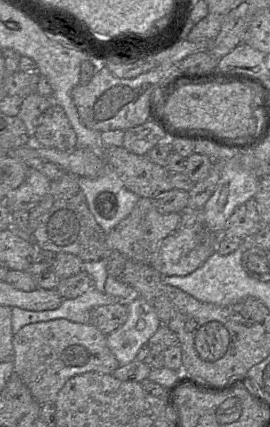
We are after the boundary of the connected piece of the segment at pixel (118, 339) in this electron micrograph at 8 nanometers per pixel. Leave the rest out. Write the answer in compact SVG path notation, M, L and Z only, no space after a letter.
M140 297L130 298L127 308L127 320L107 335L108 347L120 366L135 360L140 348L162 325L153 307Z

